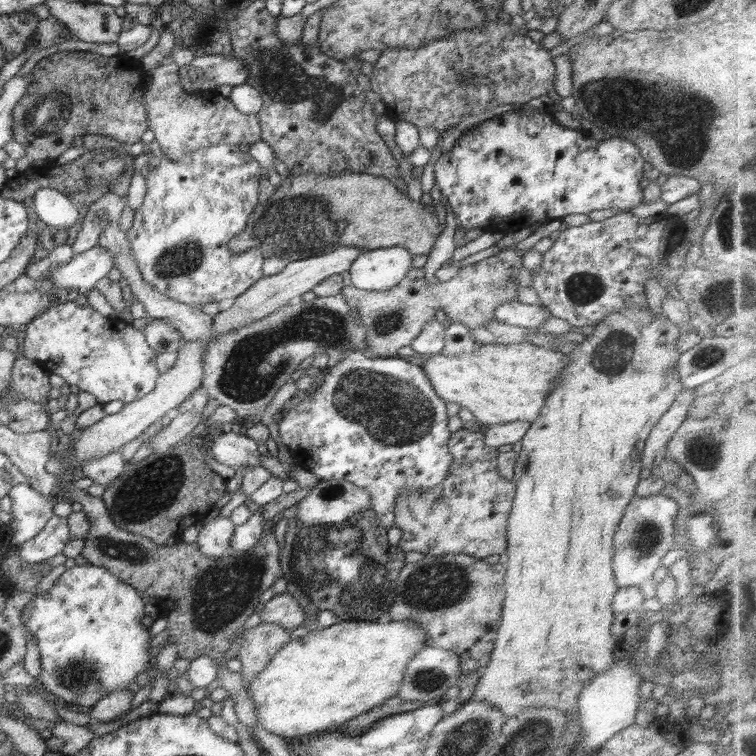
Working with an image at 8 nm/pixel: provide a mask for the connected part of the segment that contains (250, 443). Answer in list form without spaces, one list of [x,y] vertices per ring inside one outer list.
[[[222,430],[211,442],[213,456],[220,464],[237,468],[250,469],[261,464],[262,455],[258,444],[252,438],[236,432]]]

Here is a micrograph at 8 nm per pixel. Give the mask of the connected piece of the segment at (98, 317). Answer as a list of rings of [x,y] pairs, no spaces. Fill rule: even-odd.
[[[76,301],[50,307],[25,325],[21,329],[18,356],[40,364],[49,375],[62,376],[69,386],[78,386],[79,390],[93,394],[102,405],[112,400],[122,400],[123,404],[140,400],[156,388],[156,380],[161,374],[156,367],[156,351],[148,345],[142,331],[132,323],[117,317],[105,317],[90,305],[79,305]]]

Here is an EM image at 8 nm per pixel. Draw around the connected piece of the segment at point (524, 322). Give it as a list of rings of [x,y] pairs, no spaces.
[[[517,299],[502,303],[494,309],[494,319],[536,331],[542,331],[546,320],[552,317],[552,312],[540,304],[522,303]]]

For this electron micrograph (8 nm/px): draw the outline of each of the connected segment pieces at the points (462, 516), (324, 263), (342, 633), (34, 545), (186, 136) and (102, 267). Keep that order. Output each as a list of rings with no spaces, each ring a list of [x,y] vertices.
[[[496,458],[462,464],[452,461],[450,471],[442,483],[430,489],[404,491],[394,503],[395,526],[401,528],[402,539],[398,546],[404,552],[418,552],[426,556],[466,554],[476,559],[486,559],[507,552],[507,526],[513,507],[515,488],[513,481],[500,475]]]
[[[338,247],[326,254],[312,256],[310,258],[289,261],[282,272],[274,276],[264,276],[256,284],[252,284],[244,294],[240,294],[234,300],[231,308],[226,311],[220,311],[213,317],[211,336],[217,336],[221,332],[227,333],[245,324],[254,323],[276,311],[291,302],[298,301],[304,292],[313,290],[320,281],[334,274],[344,274],[362,254],[360,247]]]
[[[410,620],[388,624],[340,622],[324,629],[314,628],[305,636],[282,645],[265,670],[249,682],[249,697],[245,700],[254,703],[258,725],[272,734],[296,740],[296,736],[326,732],[396,696],[406,665],[414,653],[426,647],[426,639],[426,632]]]
[[[52,516],[39,534],[36,534],[31,540],[16,546],[20,561],[24,565],[43,564],[44,561],[54,558],[57,554],[61,554],[63,547],[71,540],[69,530],[70,526],[68,526],[67,517]]]
[[[175,62],[158,66],[147,78],[148,89],[143,92],[149,130],[154,133],[162,152],[168,155],[170,160],[176,161],[200,147],[222,143],[251,145],[261,141],[261,127],[257,115],[238,111],[229,98],[219,95],[216,90],[186,93],[181,88],[179,69]]]
[[[96,245],[83,254],[74,255],[70,262],[46,270],[37,280],[40,282],[44,276],[49,277],[52,286],[56,288],[71,288],[87,294],[111,268],[114,268],[112,253],[103,246]]]

